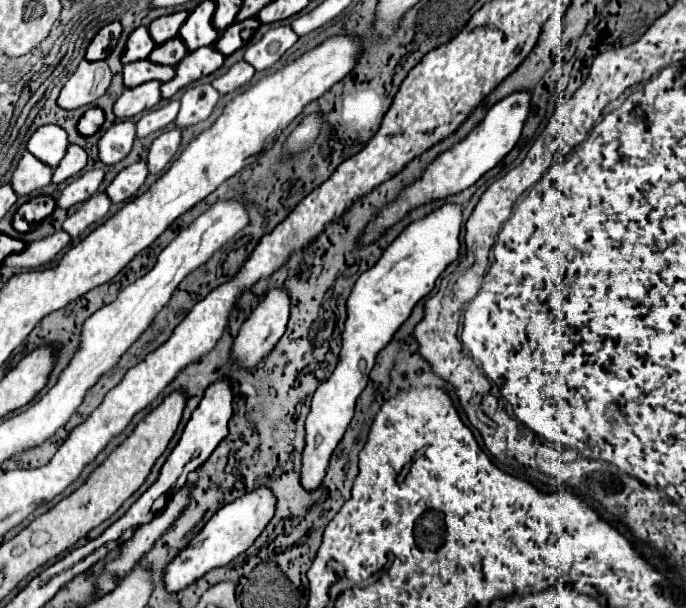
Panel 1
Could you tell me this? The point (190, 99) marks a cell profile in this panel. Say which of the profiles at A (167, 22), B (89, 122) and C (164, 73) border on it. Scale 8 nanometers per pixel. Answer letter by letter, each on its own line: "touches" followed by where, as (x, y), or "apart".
A: apart
B: apart
C: apart

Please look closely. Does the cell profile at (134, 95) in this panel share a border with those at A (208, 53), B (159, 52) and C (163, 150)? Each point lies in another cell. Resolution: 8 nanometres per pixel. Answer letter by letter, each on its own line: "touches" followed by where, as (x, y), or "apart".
A: touches (159, 91)
B: apart
C: apart

